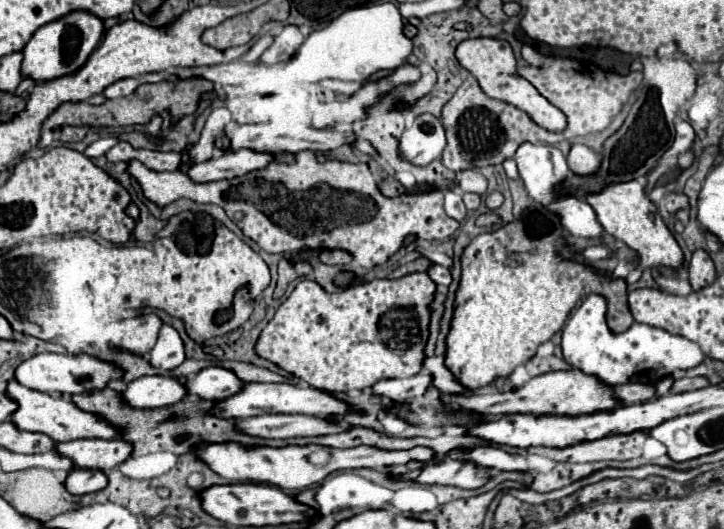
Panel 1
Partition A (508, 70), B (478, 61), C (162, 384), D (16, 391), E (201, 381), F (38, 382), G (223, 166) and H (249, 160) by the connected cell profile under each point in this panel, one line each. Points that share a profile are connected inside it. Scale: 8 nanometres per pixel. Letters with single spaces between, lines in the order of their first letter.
A B
C
D
E
F
G H

